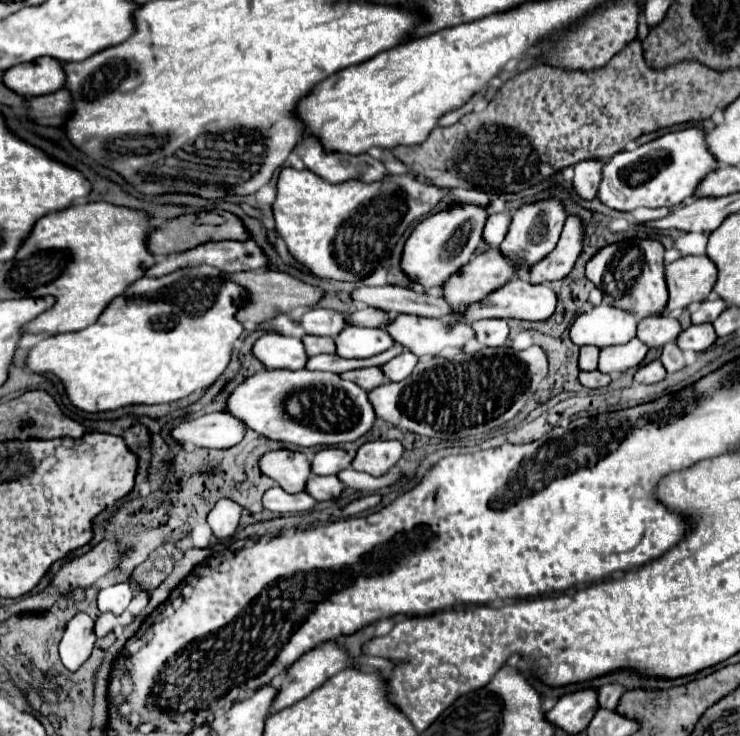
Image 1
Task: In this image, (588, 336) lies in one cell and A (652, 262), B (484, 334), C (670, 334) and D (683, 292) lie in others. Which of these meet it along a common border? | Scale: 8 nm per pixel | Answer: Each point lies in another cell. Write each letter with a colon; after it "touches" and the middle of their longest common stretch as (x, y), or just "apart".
A: touches (621, 308)
B: apart
C: touches (636, 328)
D: apart

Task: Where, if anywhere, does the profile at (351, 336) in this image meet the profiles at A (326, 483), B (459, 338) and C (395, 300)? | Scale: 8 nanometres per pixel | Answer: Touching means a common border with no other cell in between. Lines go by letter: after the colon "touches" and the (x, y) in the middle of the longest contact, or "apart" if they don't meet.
A: apart
B: touches (390, 335)
C: apart

